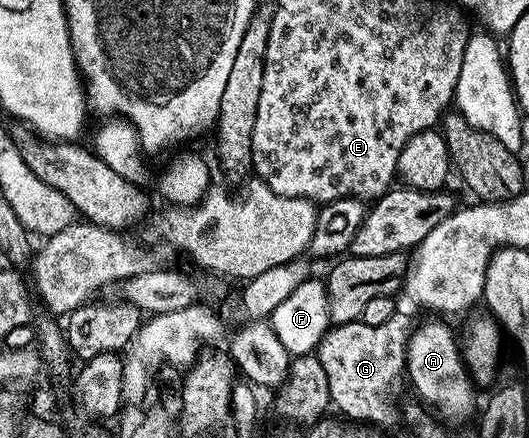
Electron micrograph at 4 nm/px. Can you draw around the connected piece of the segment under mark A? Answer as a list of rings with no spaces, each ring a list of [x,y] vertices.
[[[432,317],[429,323],[424,323],[421,327],[419,324],[408,339],[406,379],[412,382],[413,389],[421,399],[419,402],[429,408],[432,406],[431,410],[441,420],[464,419],[472,410],[477,410],[477,388],[468,373],[467,365],[464,364],[461,344],[452,336],[451,329],[436,319],[439,318]]]

